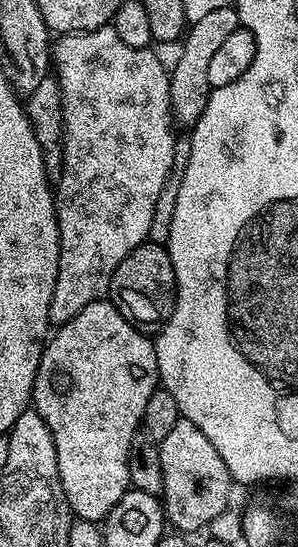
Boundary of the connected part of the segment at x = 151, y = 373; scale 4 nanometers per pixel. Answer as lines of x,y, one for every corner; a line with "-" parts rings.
102,299
83,307
75,319
60,326
41,352
31,405
53,433
59,483
63,483
69,512
82,521
104,522
111,507
115,507
131,487
127,471
131,439
142,428
147,399
159,388
155,341
145,333
148,332
127,320
112,301

